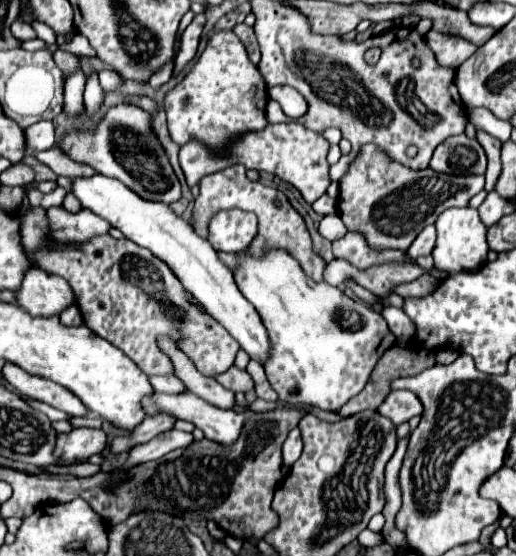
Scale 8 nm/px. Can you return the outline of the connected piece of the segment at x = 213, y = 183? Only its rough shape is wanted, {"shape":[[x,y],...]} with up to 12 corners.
{"shape":[[243,166],[205,176],[193,228],[207,238],[215,210],[255,212],[251,246],[285,248],[323,282],[305,220],[283,192],[247,180]]}

